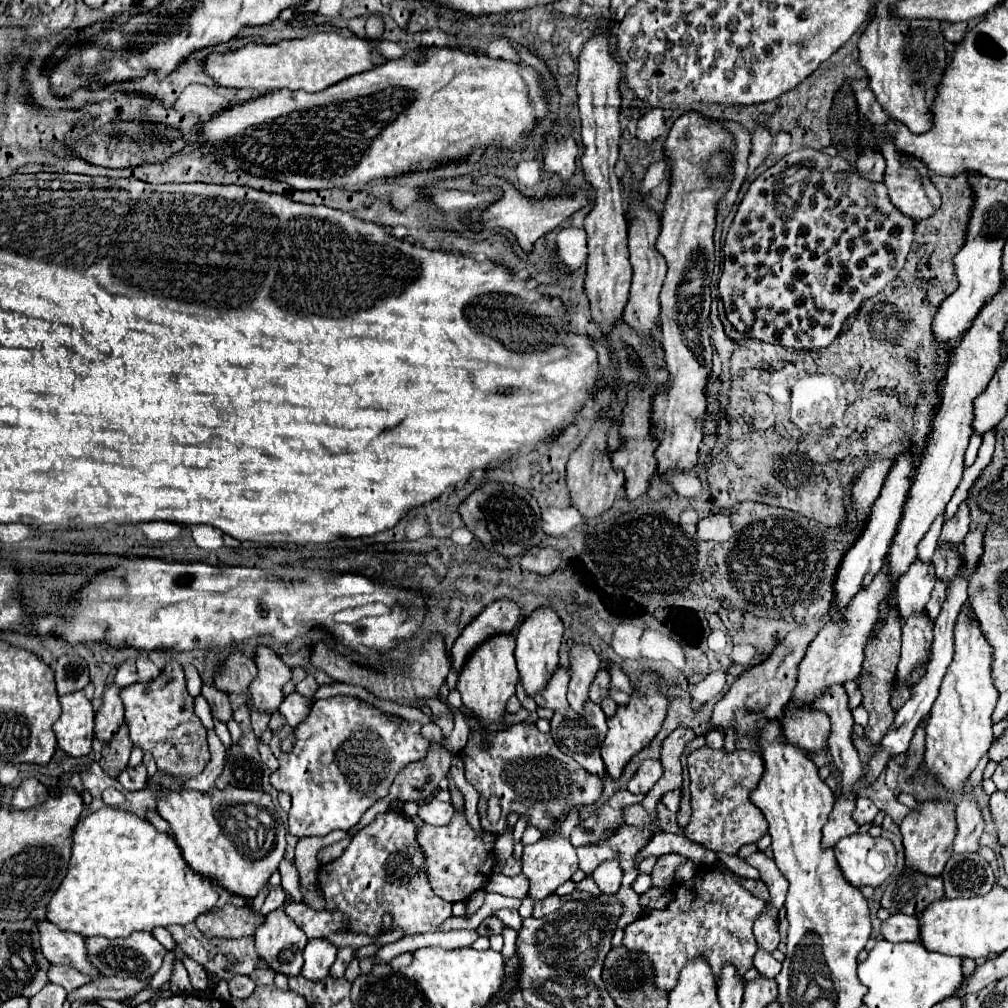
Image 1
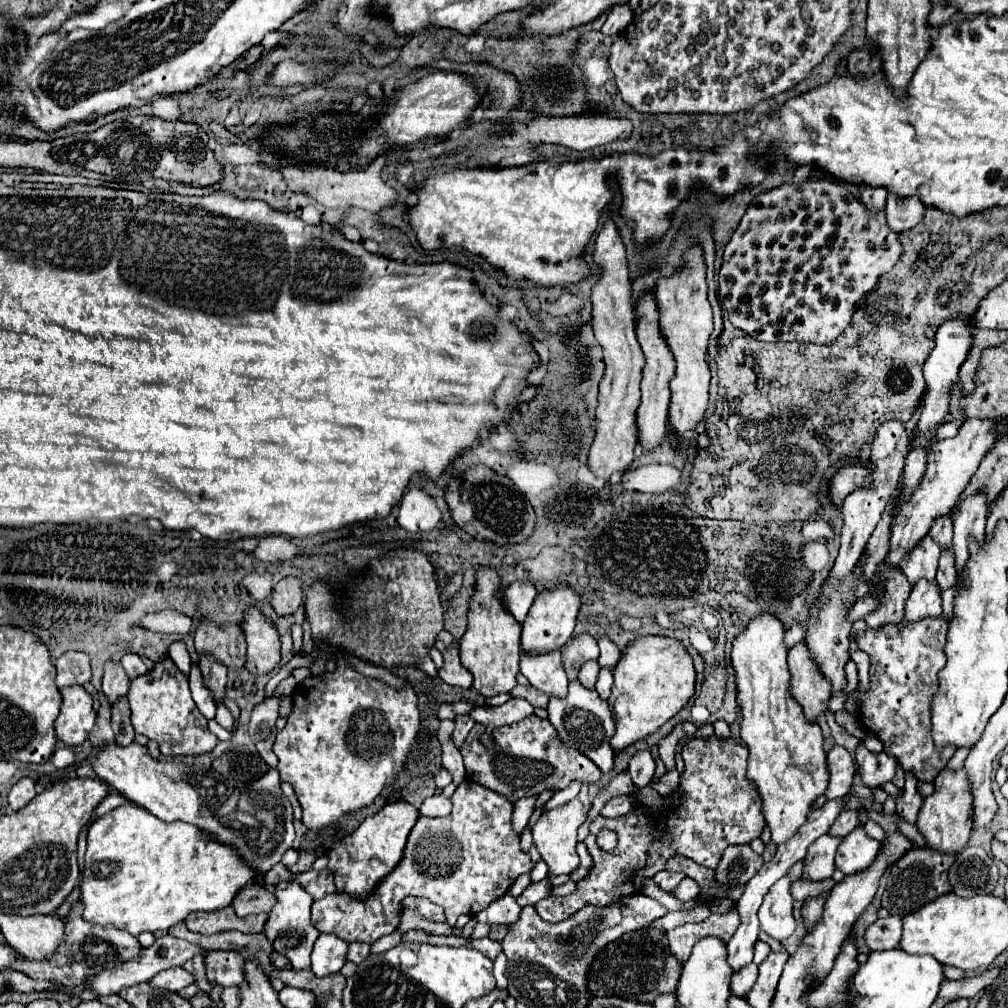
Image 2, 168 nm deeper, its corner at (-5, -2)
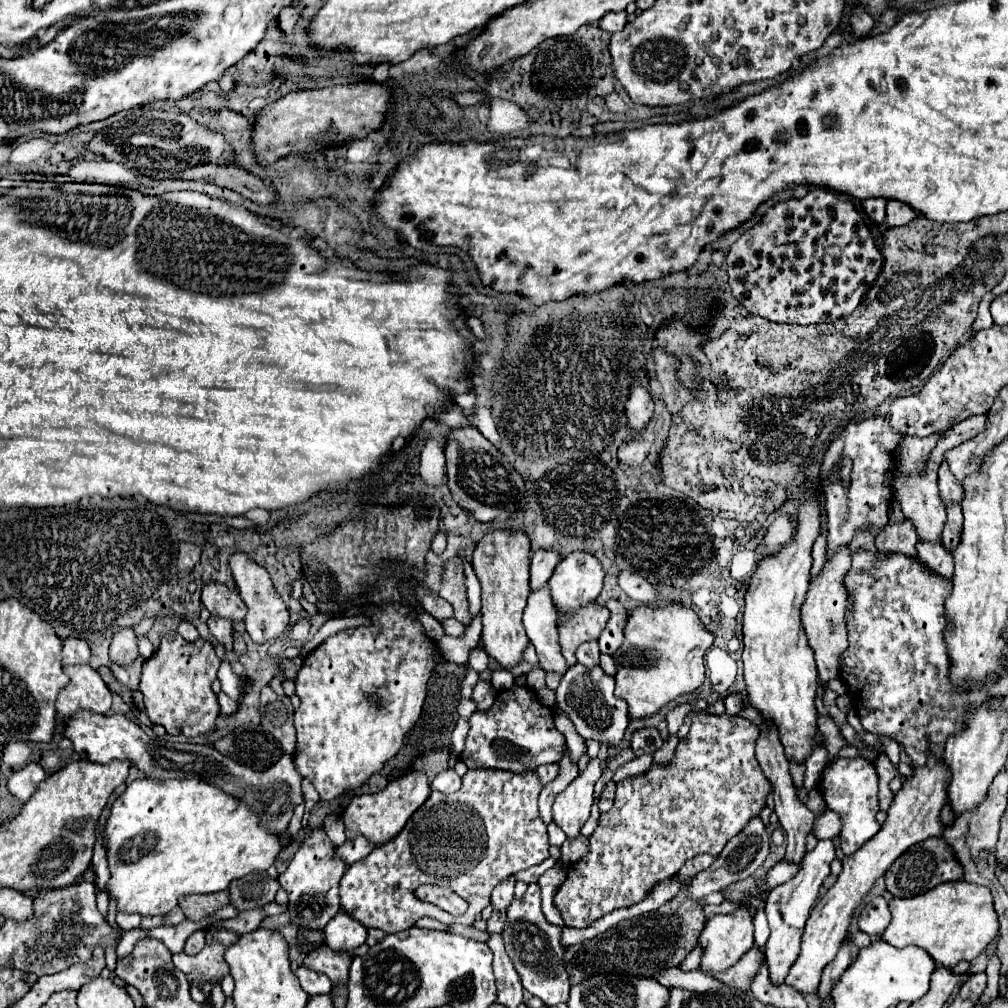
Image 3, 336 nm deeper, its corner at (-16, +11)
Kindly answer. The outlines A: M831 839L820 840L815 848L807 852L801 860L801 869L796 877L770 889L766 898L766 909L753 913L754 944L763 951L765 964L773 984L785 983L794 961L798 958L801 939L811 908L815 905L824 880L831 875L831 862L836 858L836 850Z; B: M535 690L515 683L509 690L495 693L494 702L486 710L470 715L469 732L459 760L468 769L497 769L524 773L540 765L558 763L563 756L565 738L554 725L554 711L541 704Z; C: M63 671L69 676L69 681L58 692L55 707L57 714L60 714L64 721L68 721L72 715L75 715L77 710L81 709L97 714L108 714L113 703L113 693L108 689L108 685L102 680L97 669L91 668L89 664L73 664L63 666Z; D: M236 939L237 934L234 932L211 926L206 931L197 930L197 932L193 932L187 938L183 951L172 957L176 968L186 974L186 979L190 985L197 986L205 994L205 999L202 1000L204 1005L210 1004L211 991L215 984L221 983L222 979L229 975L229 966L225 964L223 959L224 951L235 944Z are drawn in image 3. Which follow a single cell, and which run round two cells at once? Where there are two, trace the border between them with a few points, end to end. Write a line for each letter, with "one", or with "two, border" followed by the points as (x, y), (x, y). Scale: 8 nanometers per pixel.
A: two, border (765, 910), (769, 934), (762, 949)
B: one
C: one
D: two, border (205, 931), (205, 943), (198, 951), (189, 954), (183, 950)

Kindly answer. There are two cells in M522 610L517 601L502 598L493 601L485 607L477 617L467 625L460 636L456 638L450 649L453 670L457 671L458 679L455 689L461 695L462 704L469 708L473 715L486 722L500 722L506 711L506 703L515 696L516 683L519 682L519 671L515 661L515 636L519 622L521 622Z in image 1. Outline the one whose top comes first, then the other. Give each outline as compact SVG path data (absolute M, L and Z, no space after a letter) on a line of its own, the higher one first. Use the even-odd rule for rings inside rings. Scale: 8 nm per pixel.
M502 598L485 607L456 638L450 649L453 670L460 674L463 665L482 642L497 634L514 634L521 622L522 610L517 601Z
M497 634L482 642L472 651L458 674L455 689L461 695L462 704L469 708L473 715L486 722L500 722L506 711L506 703L515 696L516 683L519 682L519 671L515 661L514 634Z

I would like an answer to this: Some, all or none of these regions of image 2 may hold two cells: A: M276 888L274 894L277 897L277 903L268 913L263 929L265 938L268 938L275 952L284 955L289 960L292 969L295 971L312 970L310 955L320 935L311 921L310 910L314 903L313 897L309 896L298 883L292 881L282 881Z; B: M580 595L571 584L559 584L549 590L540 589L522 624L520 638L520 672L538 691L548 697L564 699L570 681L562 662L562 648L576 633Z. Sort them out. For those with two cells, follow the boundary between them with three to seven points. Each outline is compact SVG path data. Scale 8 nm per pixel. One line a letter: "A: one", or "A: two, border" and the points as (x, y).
A: one
B: two, border (521, 651), (526, 654), (539, 654), (557, 649), (560, 651)

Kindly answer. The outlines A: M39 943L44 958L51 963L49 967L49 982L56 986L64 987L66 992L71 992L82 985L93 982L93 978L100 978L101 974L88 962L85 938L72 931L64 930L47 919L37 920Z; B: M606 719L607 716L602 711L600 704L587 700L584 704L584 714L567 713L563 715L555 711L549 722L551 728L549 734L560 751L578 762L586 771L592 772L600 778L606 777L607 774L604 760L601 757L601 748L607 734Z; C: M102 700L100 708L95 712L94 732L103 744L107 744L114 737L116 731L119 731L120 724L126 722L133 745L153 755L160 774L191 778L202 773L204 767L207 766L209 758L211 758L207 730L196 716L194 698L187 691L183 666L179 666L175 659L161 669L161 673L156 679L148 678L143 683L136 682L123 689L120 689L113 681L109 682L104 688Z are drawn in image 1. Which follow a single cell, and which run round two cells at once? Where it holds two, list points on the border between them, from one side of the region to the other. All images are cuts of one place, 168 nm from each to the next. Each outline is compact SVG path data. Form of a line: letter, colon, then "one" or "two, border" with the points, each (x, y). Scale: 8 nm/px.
A: two, border (51, 964), (68, 964), (92, 978)
B: one
C: two, border (121, 689), (119, 697), (123, 705), (125, 721)

